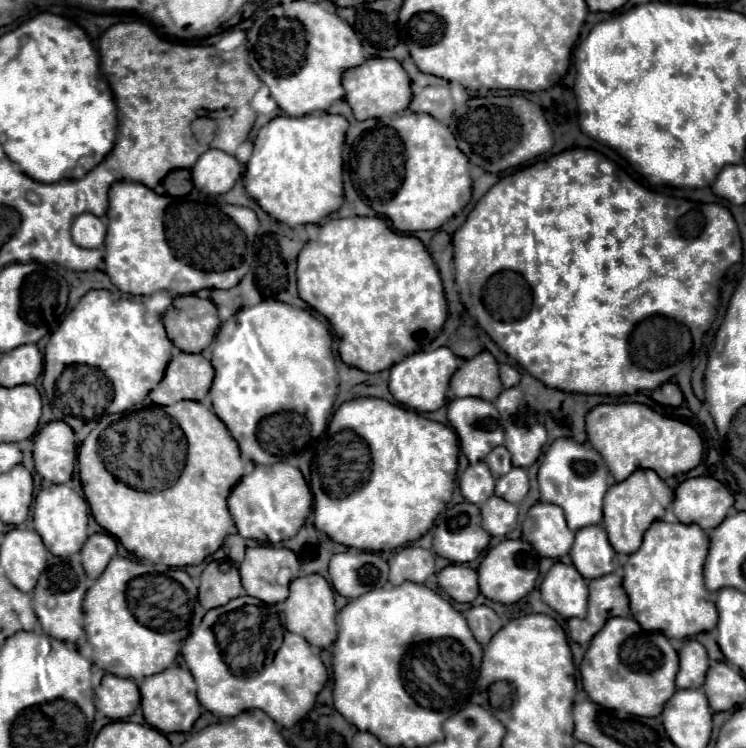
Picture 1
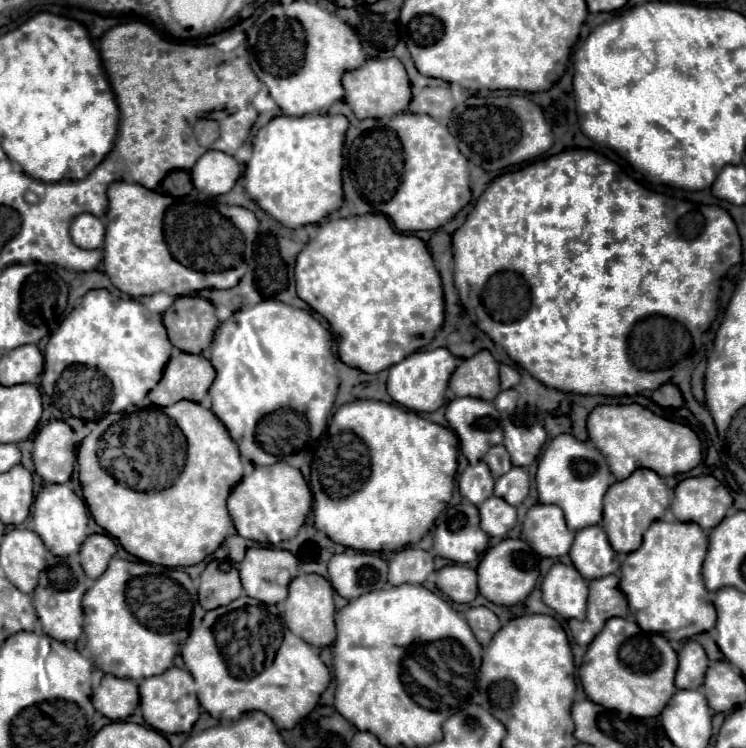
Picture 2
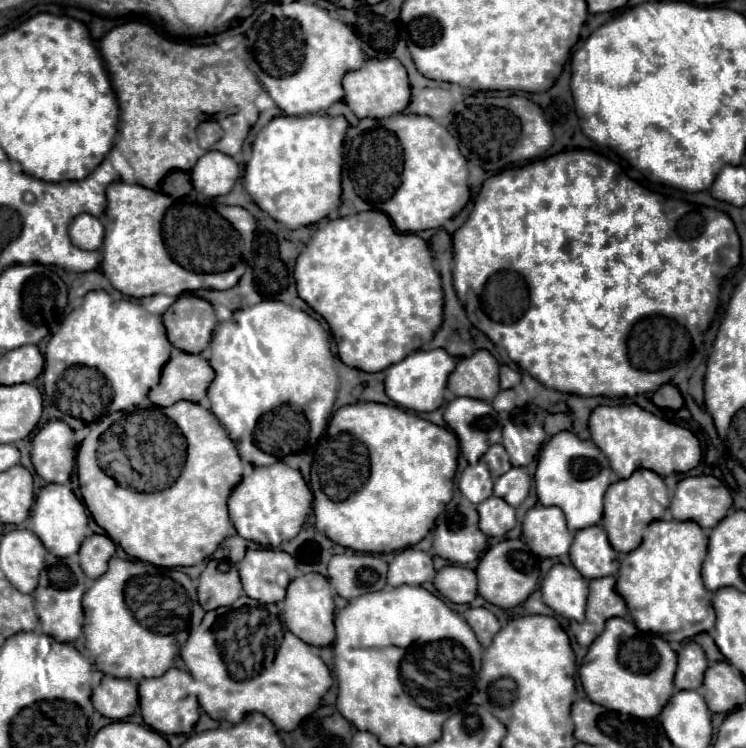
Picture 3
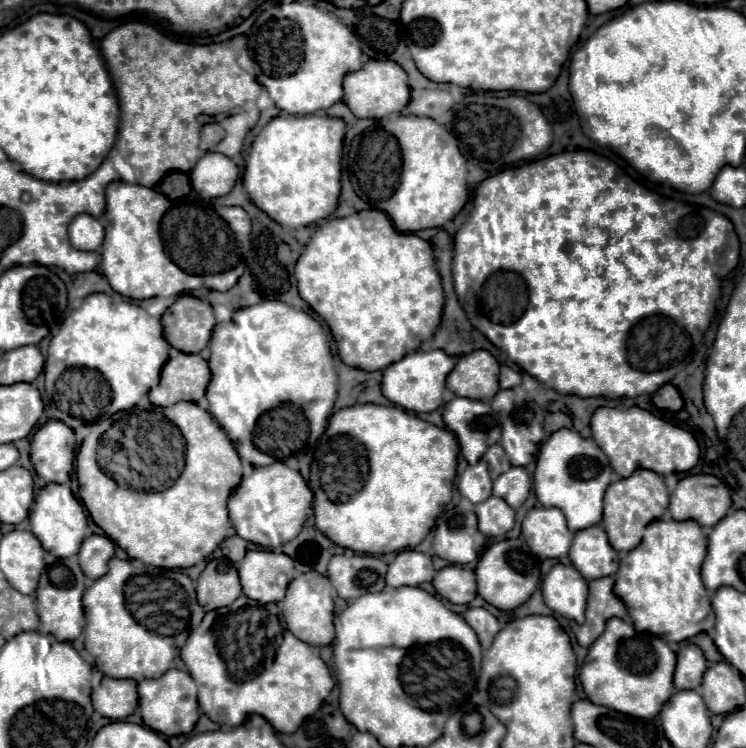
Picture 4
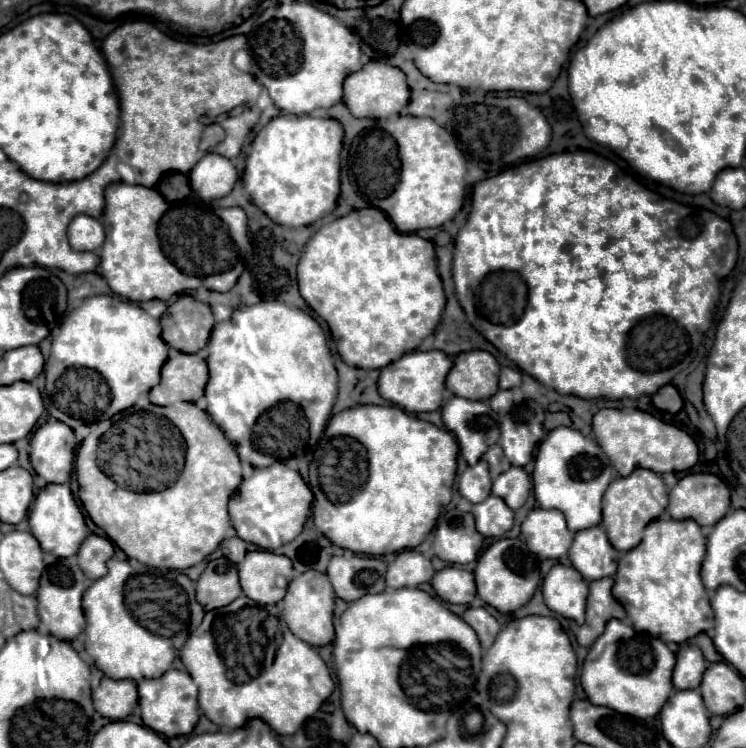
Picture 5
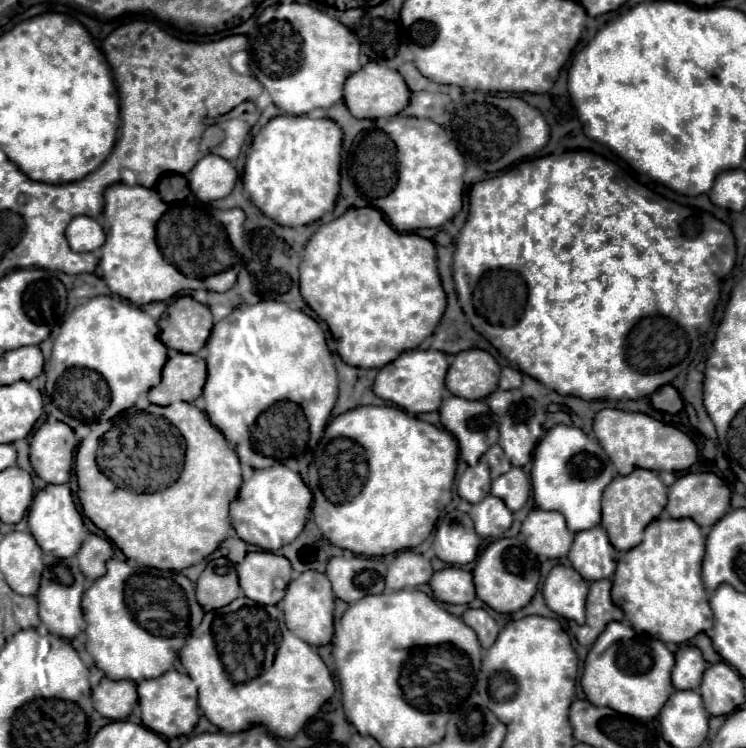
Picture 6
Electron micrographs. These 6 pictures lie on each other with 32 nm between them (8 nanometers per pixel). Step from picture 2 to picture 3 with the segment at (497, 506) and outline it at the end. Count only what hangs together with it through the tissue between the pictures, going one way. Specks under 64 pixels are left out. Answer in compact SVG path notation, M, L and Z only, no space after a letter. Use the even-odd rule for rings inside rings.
M490 496L488 500L480 502L476 510L480 514L480 530L486 536L502 538L508 530L516 526L514 508L496 496Z

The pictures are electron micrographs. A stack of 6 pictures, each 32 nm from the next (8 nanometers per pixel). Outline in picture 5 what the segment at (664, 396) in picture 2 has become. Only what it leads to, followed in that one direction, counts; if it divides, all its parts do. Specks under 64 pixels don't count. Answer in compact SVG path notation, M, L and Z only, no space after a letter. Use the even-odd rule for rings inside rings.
M666 384L664 388L660 388L654 396L652 402L658 410L666 410L666 412L680 412L682 410L682 396L678 394L678 390L672 384Z

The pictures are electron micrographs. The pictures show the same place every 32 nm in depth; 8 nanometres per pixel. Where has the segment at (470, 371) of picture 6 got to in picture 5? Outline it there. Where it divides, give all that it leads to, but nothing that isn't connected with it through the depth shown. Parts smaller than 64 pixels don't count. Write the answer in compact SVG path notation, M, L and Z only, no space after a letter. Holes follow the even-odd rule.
M486 350L462 352L446 376L446 388L468 400L488 400L498 392L500 366Z

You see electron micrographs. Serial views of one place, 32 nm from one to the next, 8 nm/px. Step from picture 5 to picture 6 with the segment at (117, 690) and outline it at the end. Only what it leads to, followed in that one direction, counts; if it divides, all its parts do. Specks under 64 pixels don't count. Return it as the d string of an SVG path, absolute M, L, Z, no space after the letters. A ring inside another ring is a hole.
M102 678L100 684L92 690L94 710L110 720L126 720L136 702L136 684L132 680L108 680Z

